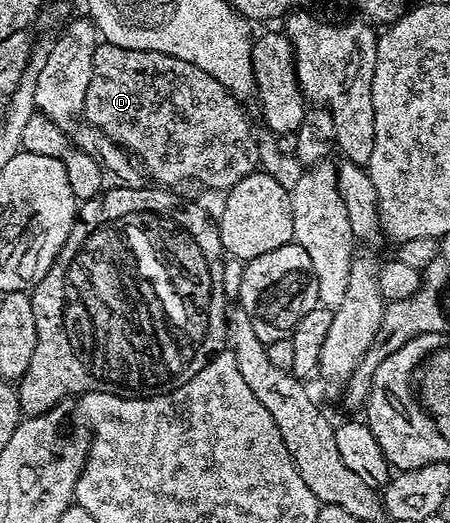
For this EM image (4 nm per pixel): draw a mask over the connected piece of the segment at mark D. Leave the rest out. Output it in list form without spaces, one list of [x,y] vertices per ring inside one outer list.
[[[99,44],[95,51],[94,66],[92,67],[91,82],[88,84],[87,99],[84,117],[91,126],[98,128],[124,149],[133,155],[140,162],[141,168],[151,177],[154,176],[159,186],[178,187],[181,181],[199,181],[202,185],[207,185],[210,189],[222,189],[229,191],[236,183],[247,177],[249,173],[255,172],[259,164],[258,149],[259,142],[254,141],[250,134],[250,121],[246,118],[246,113],[242,110],[243,102],[229,93],[208,71],[200,71],[192,63],[184,63],[184,59],[172,59],[172,55],[160,55],[160,51],[136,51],[128,47],[116,47],[115,45]]]

